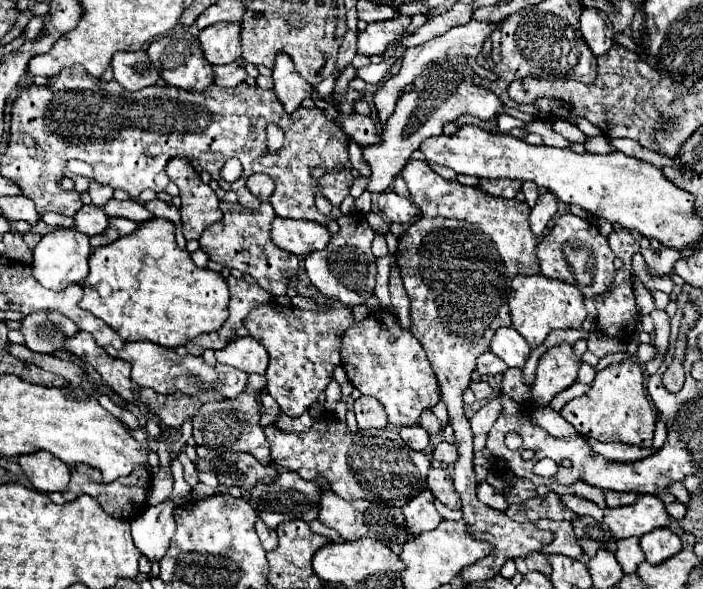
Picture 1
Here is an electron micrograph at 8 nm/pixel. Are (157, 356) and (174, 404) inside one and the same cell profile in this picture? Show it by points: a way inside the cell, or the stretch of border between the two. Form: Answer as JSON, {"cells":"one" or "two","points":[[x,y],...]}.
{"cells":"two","points":[[138,388],[152,388],[162,395],[181,392],[181,394],[188,394],[189,396],[196,395],[202,389],[213,389],[222,395],[223,398]]}

